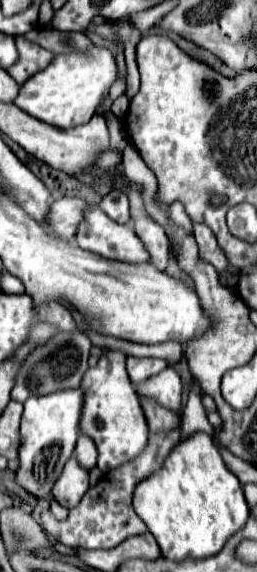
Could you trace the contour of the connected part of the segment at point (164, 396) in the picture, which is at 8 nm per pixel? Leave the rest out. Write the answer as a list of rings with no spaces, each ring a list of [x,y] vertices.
[[[171,366],[139,384],[137,392],[141,396],[153,396],[155,400],[159,400],[159,404],[175,412],[179,412],[181,408],[181,378]]]

